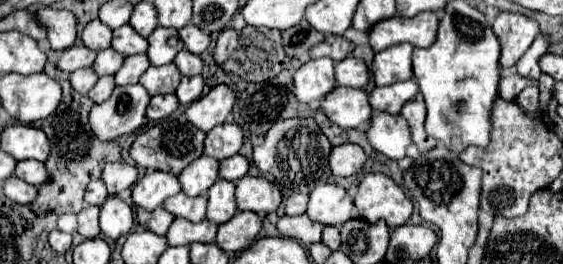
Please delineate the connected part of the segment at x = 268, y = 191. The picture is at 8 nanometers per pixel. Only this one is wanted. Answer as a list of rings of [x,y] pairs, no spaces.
[[[247,175],[237,183],[235,199],[239,211],[255,211],[257,215],[265,217],[279,207],[281,191],[265,177]]]

